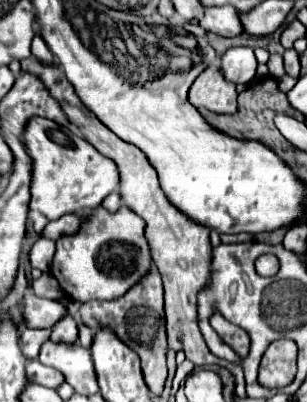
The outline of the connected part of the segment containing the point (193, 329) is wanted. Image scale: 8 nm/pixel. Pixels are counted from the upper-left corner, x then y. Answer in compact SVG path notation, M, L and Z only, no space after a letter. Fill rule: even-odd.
M26 60L26 62L22 62L22 70L38 74L38 78L42 78L46 88L50 90L52 98L56 98L60 102L64 114L80 130L80 134L86 140L90 140L90 144L96 146L100 150L100 154L104 154L116 162L118 172L120 172L120 188L118 188L120 198L124 196L122 202L146 222L144 232L146 232L146 240L150 246L150 256L162 274L168 348L174 352L184 350L186 358L190 362L194 362L196 366L218 364L220 360L214 358L214 354L208 350L208 346L202 338L202 332L198 328L198 304L196 304L198 294L206 288L206 284L210 282L210 276L212 276L212 246L210 246L210 236L208 236L210 230L194 224L192 220L182 216L182 212L178 212L174 206L170 206L164 192L160 190L158 174L156 174L154 166L148 162L148 158L144 156L144 152L140 148L136 148L134 144L122 142L122 138L118 138L112 130L102 126L102 122L98 122L98 118L94 118L94 114L90 114L90 110L86 110L86 106L82 106L82 102L78 102L74 88L70 86L70 82L66 82L66 76L62 74L60 68L44 66L36 60Z

